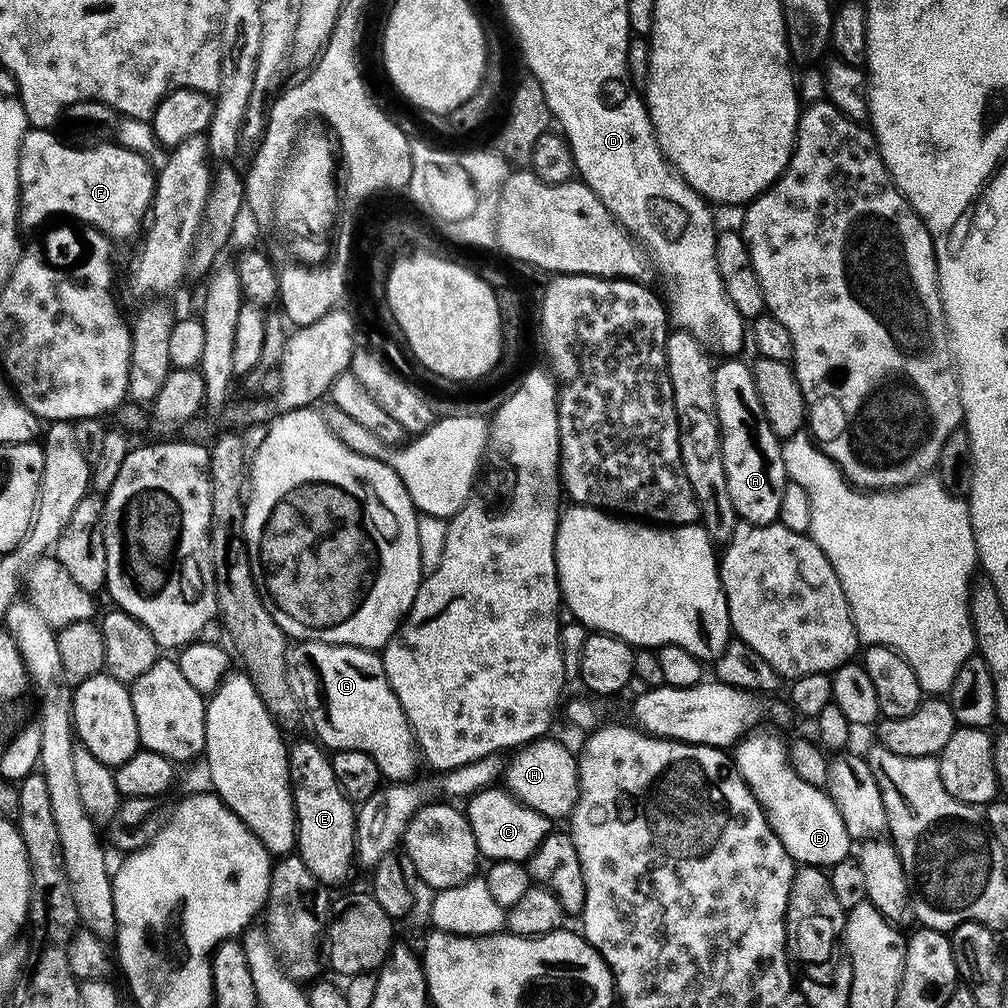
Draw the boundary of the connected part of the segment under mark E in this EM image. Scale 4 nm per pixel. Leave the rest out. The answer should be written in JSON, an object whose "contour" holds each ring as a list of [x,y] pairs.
{"contour":[[[315,739],[300,740],[295,745],[294,743],[288,750],[288,773],[292,779],[292,797],[294,798],[294,810],[296,811],[296,848],[298,854],[302,858],[302,862],[306,862],[306,866],[310,866],[310,874],[314,874],[314,878],[320,881],[321,885],[329,886],[328,884],[340,884],[352,872],[352,864],[354,868],[354,861],[356,860],[356,813],[357,809],[354,807],[351,800],[344,797],[344,792],[338,786],[338,782],[334,778],[334,770],[332,769],[331,759],[326,755],[325,749],[321,747]]]}

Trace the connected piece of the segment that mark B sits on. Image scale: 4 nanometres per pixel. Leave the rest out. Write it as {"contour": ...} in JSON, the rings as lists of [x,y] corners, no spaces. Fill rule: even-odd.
{"contour":[[[759,732],[743,737],[735,745],[734,763],[763,808],[768,824],[778,834],[782,846],[786,846],[793,860],[804,866],[831,866],[849,859],[850,837],[832,797],[824,788],[815,788],[810,786],[810,782],[798,778],[788,762],[785,741],[768,732]]]}

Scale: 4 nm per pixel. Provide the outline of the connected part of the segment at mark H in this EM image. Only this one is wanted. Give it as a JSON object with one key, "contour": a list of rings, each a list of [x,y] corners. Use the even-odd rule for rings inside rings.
{"contour":[[[541,738],[525,744],[523,748],[511,753],[512,761],[502,768],[502,784],[521,804],[532,808],[538,814],[555,818],[555,816],[571,817],[580,793],[578,782],[578,756],[560,740]]]}

